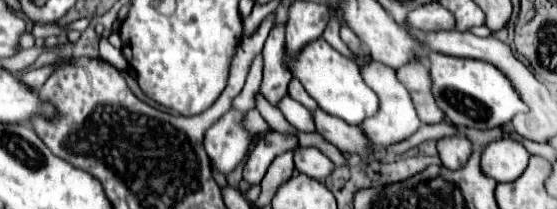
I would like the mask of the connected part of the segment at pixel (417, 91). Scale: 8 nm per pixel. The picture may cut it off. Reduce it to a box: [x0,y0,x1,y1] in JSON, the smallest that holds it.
[397,60,445,124]

